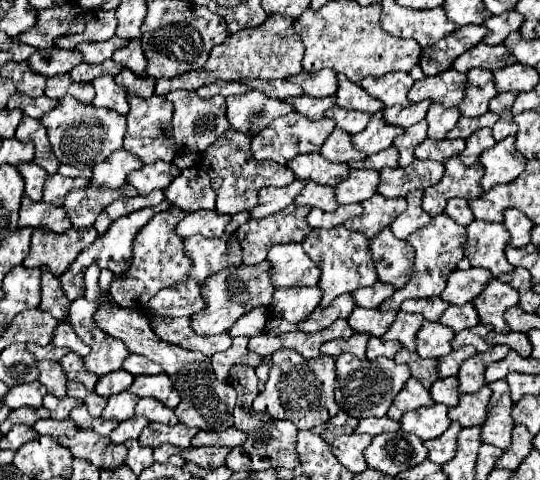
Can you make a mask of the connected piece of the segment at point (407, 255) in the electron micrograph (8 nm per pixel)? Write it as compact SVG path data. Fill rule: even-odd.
M383 228L369 240L369 250L377 266L379 282L391 284L397 290L409 282L413 270L413 248L409 242L395 238L391 228Z

